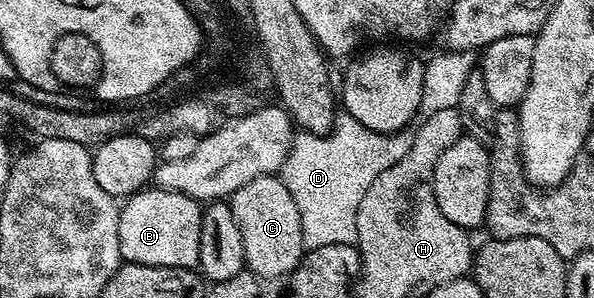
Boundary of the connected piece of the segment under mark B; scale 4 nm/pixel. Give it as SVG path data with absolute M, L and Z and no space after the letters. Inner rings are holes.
M144 188L138 194L130 195L122 203L119 212L119 247L122 261L136 262L142 266L178 266L180 268L198 263L203 211L204 207L196 199L176 190Z

